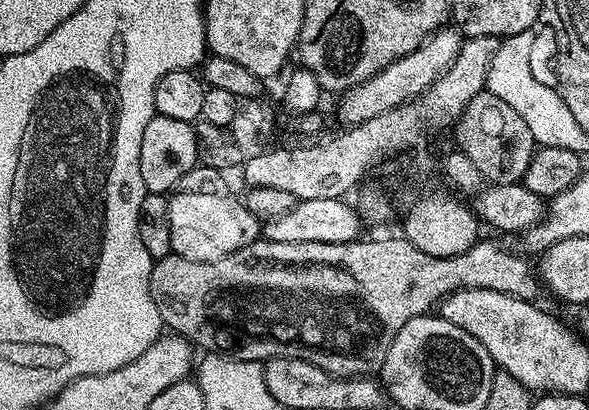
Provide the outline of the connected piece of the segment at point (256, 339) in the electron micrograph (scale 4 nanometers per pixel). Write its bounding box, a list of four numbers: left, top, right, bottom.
[149,238,539,376]

